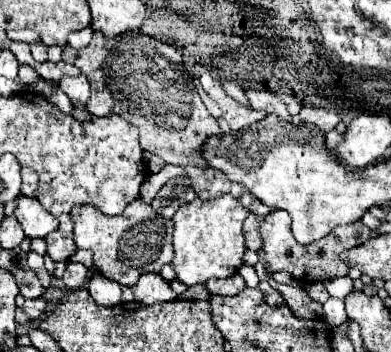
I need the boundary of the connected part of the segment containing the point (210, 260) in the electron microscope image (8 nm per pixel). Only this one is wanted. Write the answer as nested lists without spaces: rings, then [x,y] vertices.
[[[225,194],[217,200],[201,200],[181,206],[173,216],[173,250],[175,258],[171,262],[177,278],[187,284],[203,284],[209,278],[229,278],[243,264],[245,238],[241,234],[243,220],[247,218],[247,210],[241,206],[237,198]]]

